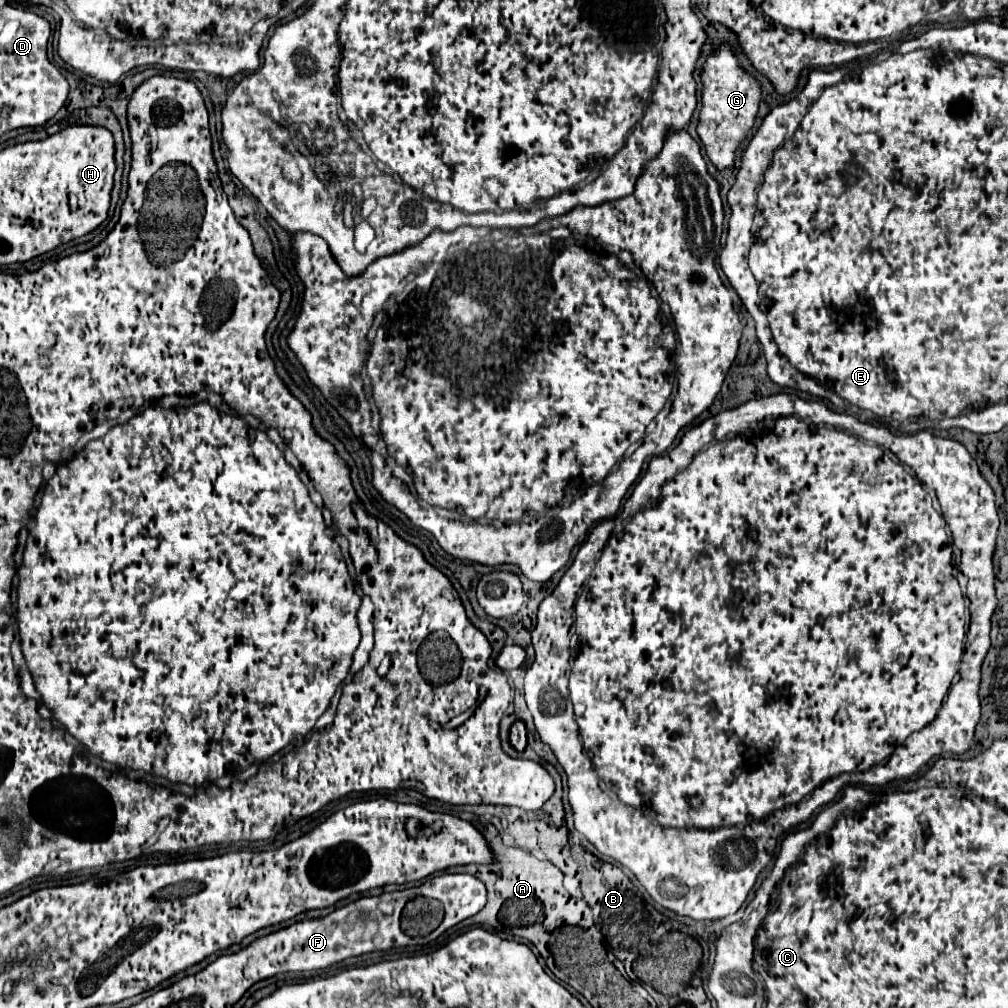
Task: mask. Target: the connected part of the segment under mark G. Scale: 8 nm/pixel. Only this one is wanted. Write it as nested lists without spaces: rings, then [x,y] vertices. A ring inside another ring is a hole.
[[[718,44],[714,52],[706,58],[700,70],[702,78],[702,108],[698,114],[698,136],[704,144],[706,156],[718,170],[730,168],[736,156],[740,142],[746,138],[748,130],[756,120],[762,86],[760,82],[750,76],[738,62],[730,44]]]

